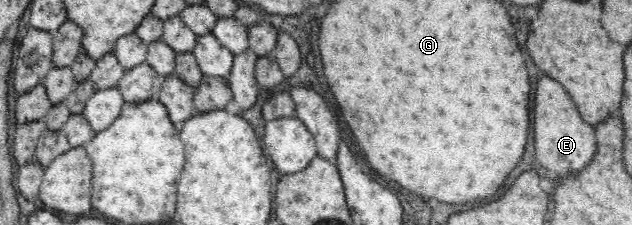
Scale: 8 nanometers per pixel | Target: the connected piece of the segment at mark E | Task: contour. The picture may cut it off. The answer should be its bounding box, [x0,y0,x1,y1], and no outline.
[533,75,598,177]

